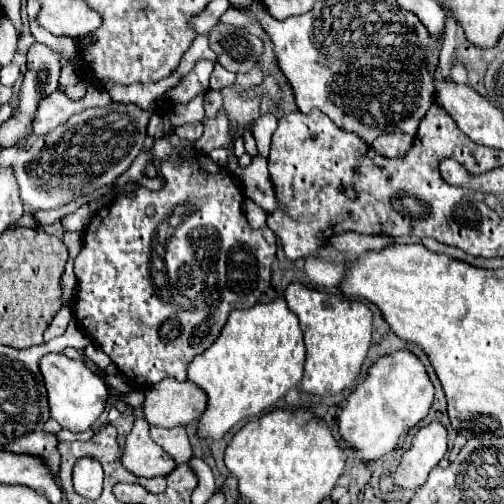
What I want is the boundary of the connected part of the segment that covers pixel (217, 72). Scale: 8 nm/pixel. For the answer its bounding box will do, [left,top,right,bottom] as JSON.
[210,65,236,89]

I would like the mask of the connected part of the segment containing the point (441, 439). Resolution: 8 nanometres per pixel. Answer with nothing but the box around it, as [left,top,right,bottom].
[394,421,448,489]

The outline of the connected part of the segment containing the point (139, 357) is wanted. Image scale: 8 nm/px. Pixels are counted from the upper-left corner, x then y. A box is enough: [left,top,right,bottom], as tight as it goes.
[74,155,276,387]

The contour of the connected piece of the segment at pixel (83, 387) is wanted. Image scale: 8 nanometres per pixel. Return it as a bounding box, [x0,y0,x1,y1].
[40,353,108,431]

